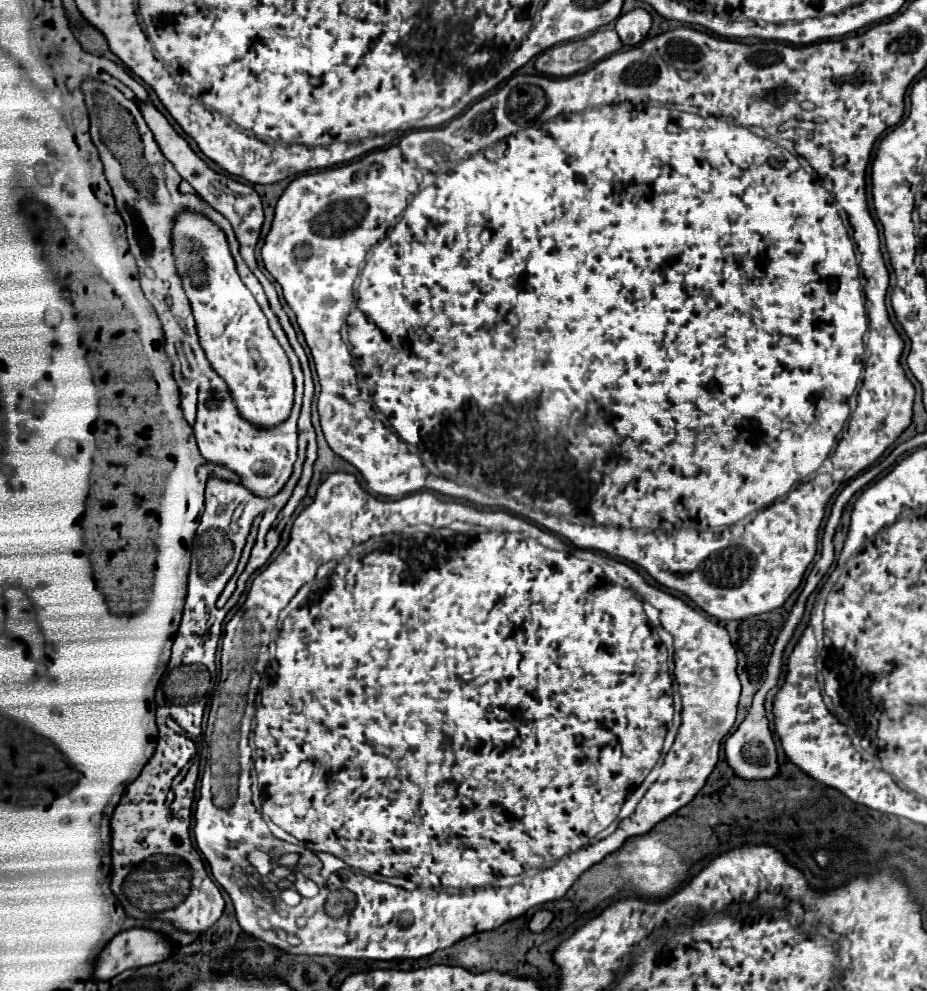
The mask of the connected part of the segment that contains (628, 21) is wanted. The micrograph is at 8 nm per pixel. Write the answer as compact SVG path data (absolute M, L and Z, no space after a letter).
M634 9L630 13L624 13L616 21L616 31L622 39L624 45L638 45L644 41L652 25L652 17L648 15L646 9Z

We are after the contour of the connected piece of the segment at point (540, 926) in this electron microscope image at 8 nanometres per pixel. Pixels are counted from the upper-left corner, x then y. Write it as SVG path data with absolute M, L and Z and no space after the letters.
M538 909L538 911L532 915L532 919L530 919L530 923L528 923L528 929L530 929L532 933L540 933L540 931L544 931L544 929L550 925L552 919L554 919L552 911Z

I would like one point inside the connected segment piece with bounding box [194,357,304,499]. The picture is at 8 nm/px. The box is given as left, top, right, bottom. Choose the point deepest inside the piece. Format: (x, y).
(263, 460)

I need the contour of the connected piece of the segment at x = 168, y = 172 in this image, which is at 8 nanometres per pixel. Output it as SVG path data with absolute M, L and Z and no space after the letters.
M98 77L84 79L80 89L86 97L90 137L98 147L100 159L104 163L104 173L112 187L116 209L126 223L130 253L138 263L138 275L144 295L148 295L148 299L152 301L156 299L154 295L184 295L172 257L172 219L178 209L212 213L212 207L198 193L178 191L182 177L180 173L176 173L174 165L160 153L160 147L156 145L156 139L152 137L152 131L148 129L134 101L126 99L122 91L118 91L110 83L100 81Z

